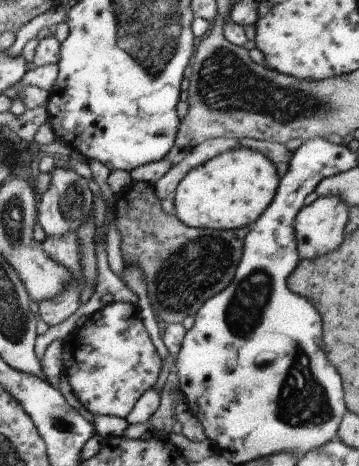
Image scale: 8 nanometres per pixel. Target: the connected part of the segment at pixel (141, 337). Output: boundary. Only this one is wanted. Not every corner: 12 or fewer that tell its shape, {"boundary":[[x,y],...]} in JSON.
{"boundary":[[108,301],[66,340],[93,415],[124,419],[161,368],[140,307]]}

